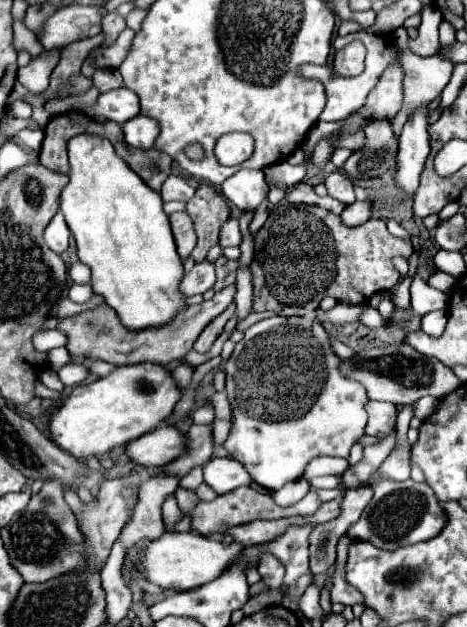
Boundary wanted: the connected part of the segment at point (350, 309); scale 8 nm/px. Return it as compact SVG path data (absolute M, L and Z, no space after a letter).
M338 302L328 311L316 309L316 316L319 321L330 321L334 324L357 322L366 304L346 304Z

